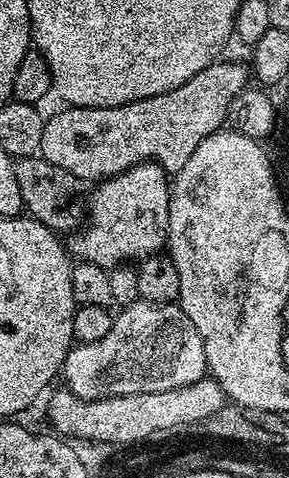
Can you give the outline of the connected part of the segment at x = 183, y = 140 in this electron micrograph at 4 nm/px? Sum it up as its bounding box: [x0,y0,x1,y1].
[39,58,249,182]

